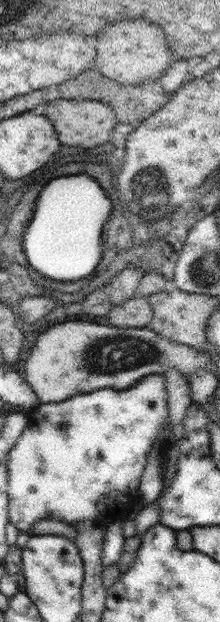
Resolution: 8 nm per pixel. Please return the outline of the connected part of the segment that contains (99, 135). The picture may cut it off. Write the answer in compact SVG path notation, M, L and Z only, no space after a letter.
M55 100L55 102L47 102L47 108L43 114L51 120L61 144L79 146L79 148L95 148L95 146L109 142L109 132L117 126L115 108L111 108L109 104L103 104L99 100Z

